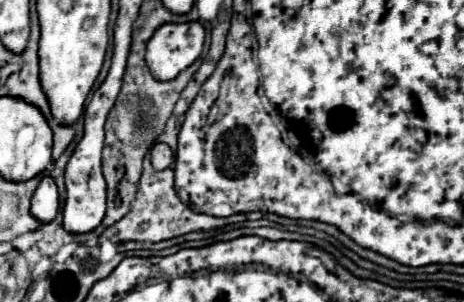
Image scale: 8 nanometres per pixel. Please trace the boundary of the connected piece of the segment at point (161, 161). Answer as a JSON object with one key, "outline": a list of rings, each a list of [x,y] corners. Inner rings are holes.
{"outline":[[[156,143],[156,145],[152,147],[152,151],[150,151],[150,157],[152,157],[152,165],[154,165],[158,171],[170,167],[170,165],[172,165],[172,159],[174,159],[172,149],[170,149],[166,143]]]}

